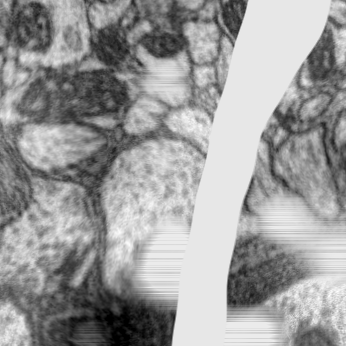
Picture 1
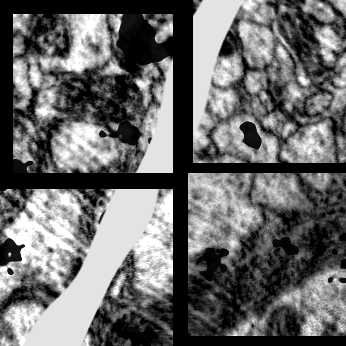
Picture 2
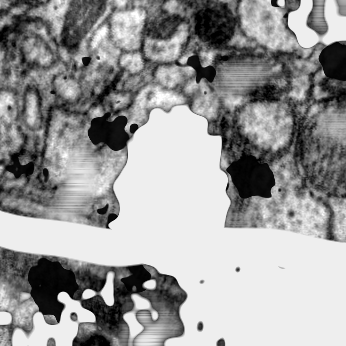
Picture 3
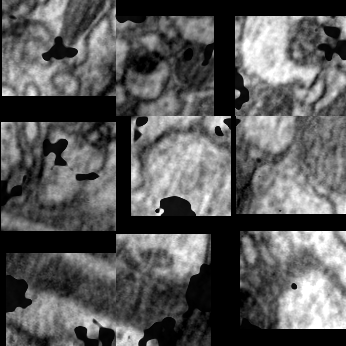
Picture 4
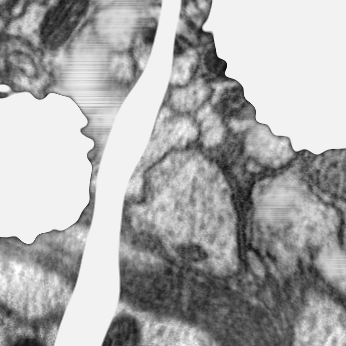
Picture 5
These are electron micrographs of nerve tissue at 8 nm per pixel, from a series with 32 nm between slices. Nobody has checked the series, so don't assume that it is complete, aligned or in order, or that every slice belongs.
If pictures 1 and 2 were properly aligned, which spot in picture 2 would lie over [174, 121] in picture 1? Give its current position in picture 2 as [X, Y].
[222, 135]

